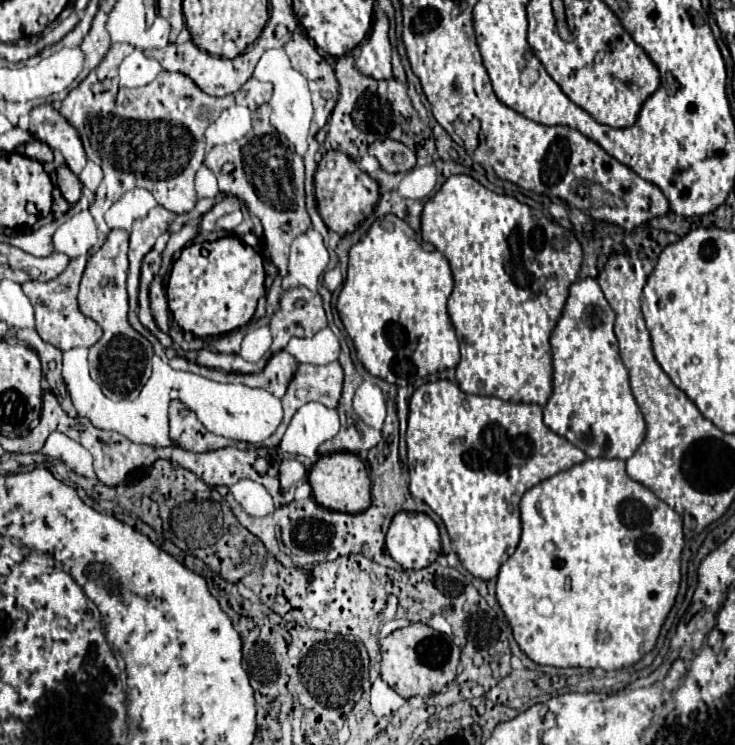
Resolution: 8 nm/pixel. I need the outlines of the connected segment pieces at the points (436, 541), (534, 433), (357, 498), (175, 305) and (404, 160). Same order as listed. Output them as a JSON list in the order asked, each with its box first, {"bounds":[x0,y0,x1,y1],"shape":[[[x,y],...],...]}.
[{"bounds":[386,511,440,569],"shape":[[[400,511],[388,529],[386,549],[404,569],[422,569],[440,555],[440,533],[426,513]]]},{"bounds":[406,381,586,581],"shape":[[[434,381],[434,383],[424,383],[420,385],[414,395],[410,397],[410,415],[408,415],[408,431],[406,431],[406,443],[408,443],[408,469],[410,469],[410,493],[414,499],[422,499],[436,515],[442,517],[450,539],[452,539],[452,549],[458,553],[460,563],[464,565],[464,569],[468,569],[474,577],[484,579],[484,581],[494,581],[498,577],[498,569],[500,565],[514,553],[518,541],[520,541],[520,509],[518,503],[524,495],[524,491],[528,491],[530,487],[538,485],[540,481],[570,469],[572,465],[578,465],[586,459],[586,455],[574,447],[572,443],[568,443],[568,439],[564,439],[562,435],[556,435],[552,429],[548,429],[542,421],[542,407],[540,405],[528,405],[528,403],[512,403],[512,401],[502,401],[498,397],[492,395],[468,395],[464,393],[456,383],[452,381]]]},{"bounds":[308,453,370,513],"shape":[[[332,453],[324,455],[316,461],[312,471],[308,473],[308,483],[312,487],[314,499],[332,511],[344,513],[362,513],[370,507],[370,477],[366,463],[354,453]]]},{"bounds":[166,235,264,337],"shape":[[[236,235],[220,237],[216,241],[192,243],[184,247],[178,261],[174,261],[166,291],[168,291],[168,307],[172,311],[172,317],[184,331],[194,333],[196,337],[218,337],[224,333],[232,333],[252,319],[256,311],[256,303],[264,295],[262,257],[258,251],[242,243]]]},{"bounds":[370,139,416,173],"shape":[[[382,139],[372,143],[370,155],[376,157],[380,167],[388,173],[406,173],[416,165],[416,153],[394,139]]]}]

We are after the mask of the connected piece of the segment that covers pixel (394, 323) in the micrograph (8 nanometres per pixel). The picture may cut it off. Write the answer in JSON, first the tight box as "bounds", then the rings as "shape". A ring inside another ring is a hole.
{"bounds":[336,215,458,387],"shape":[[[384,215],[372,223],[368,233],[350,249],[348,277],[336,301],[338,315],[344,327],[348,327],[356,355],[370,375],[408,387],[420,377],[458,365],[458,339],[446,309],[452,287],[454,281],[448,259],[434,245],[422,241],[422,237],[408,223],[396,215]]]}

